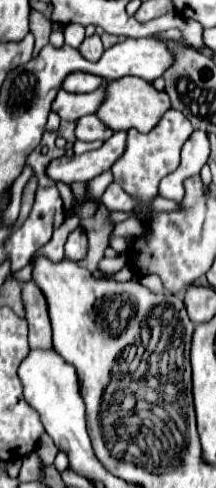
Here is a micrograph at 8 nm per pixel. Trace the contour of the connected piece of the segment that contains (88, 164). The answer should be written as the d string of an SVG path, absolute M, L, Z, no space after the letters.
M115 131L101 149L89 151L85 155L73 155L73 157L59 157L53 159L45 173L49 179L53 179L55 183L65 183L65 185L73 185L73 183L85 183L97 175L101 175L103 171L109 171L113 161L117 161L117 157L123 153L125 149L125 137L127 131Z

